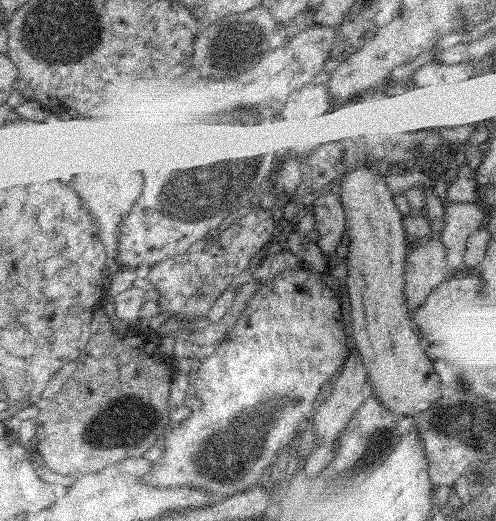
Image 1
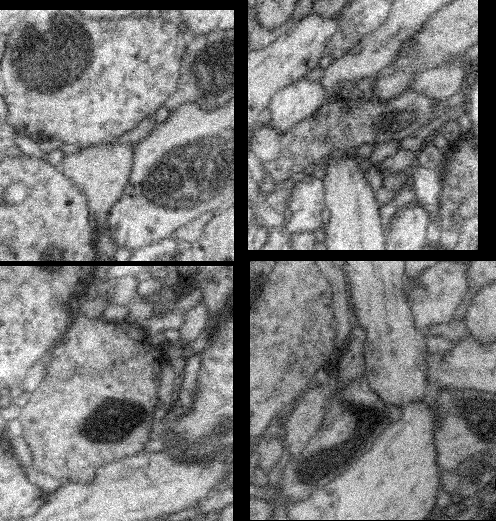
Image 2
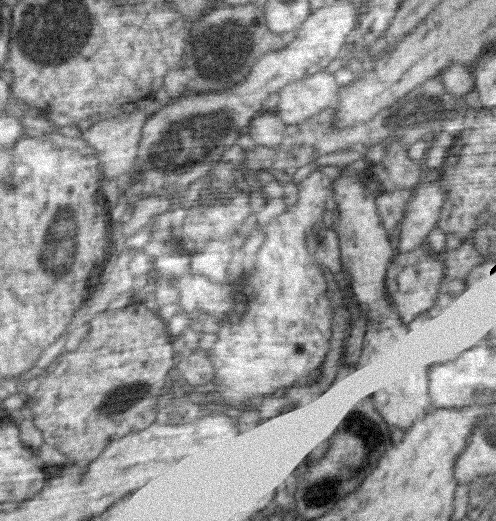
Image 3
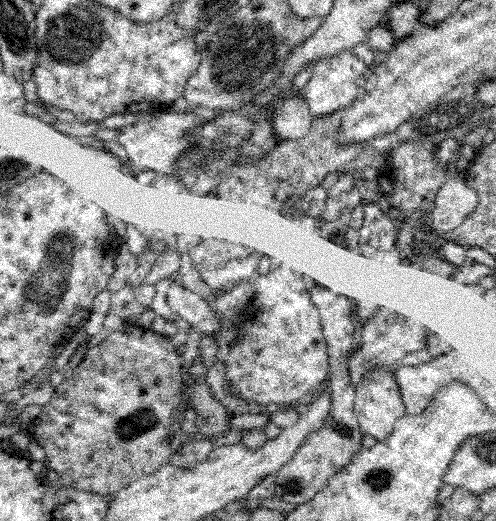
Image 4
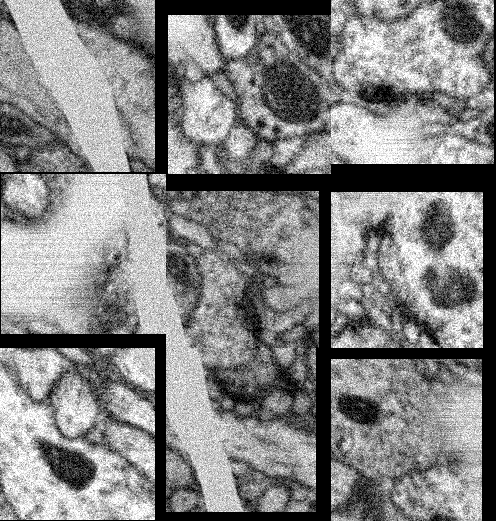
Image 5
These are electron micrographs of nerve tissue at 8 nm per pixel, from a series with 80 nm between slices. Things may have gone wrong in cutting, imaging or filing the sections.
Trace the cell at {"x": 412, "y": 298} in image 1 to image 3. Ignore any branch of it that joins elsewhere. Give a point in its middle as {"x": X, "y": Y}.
{"x": 423, "y": 212}

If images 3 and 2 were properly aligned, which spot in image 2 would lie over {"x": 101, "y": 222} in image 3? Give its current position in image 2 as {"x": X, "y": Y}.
{"x": 97, "y": 246}

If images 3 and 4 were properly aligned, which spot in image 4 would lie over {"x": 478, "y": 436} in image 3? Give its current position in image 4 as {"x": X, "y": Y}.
{"x": 454, "y": 445}

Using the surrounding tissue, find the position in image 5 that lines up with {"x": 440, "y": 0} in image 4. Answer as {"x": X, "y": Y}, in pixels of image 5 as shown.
{"x": 76, "y": 1}

